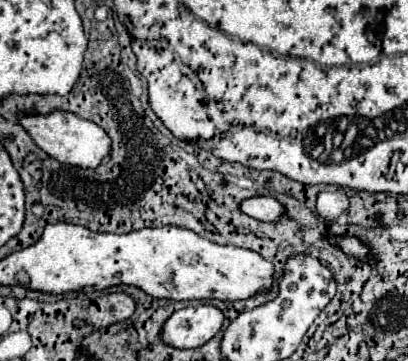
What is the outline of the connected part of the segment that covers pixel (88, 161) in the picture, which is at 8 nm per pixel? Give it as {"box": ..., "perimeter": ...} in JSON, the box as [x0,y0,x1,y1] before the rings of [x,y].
{"box":[21,111,111,169],"perimeter":[[[53,111],[49,115],[25,115],[21,117],[21,125],[29,131],[33,141],[53,159],[65,165],[75,165],[83,169],[95,169],[99,163],[109,157],[111,153],[111,139],[109,135],[95,125],[93,121],[81,119],[75,113],[65,111]]]}

